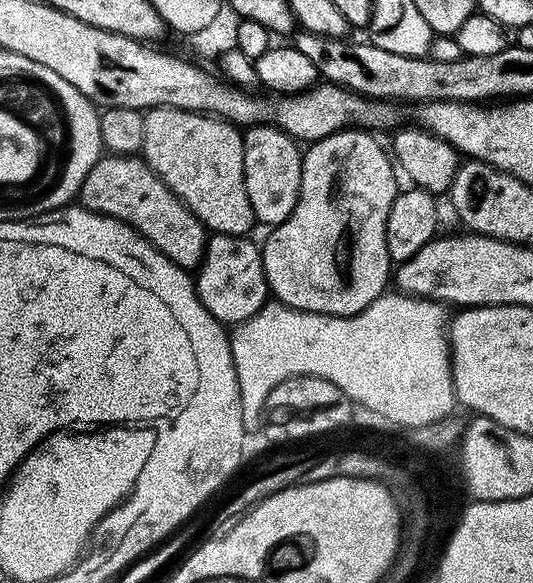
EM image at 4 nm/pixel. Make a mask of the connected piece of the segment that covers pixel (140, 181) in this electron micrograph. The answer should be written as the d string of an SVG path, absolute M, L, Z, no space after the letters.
M101 155L90 174L86 174L78 200L91 212L101 212L104 216L113 216L115 220L130 225L179 268L196 270L204 261L209 237L204 223L164 185L159 174L139 155Z

